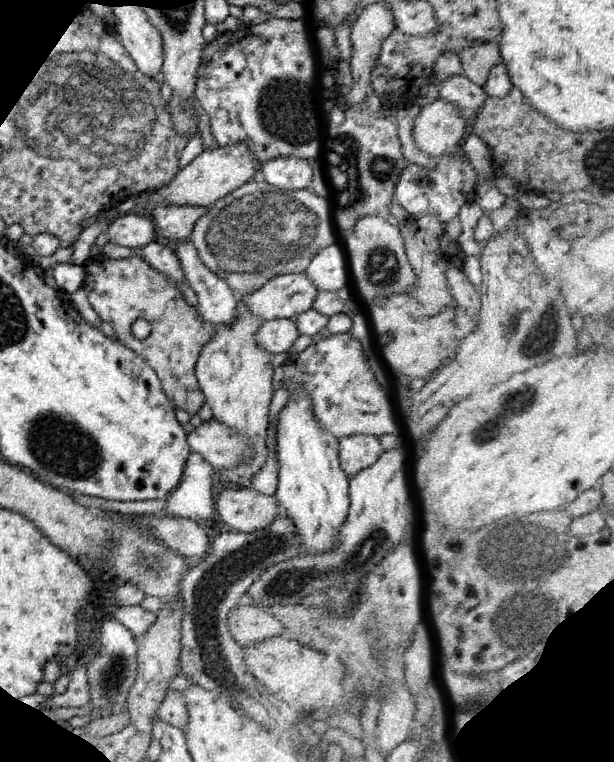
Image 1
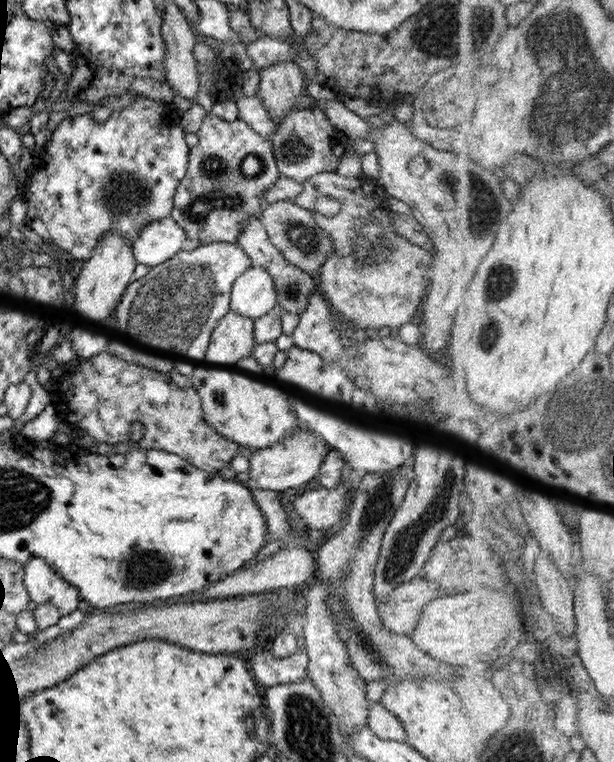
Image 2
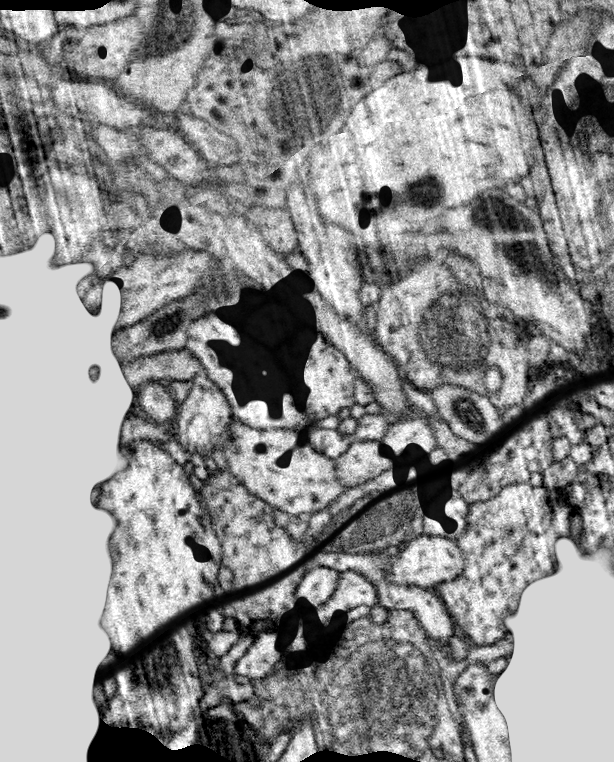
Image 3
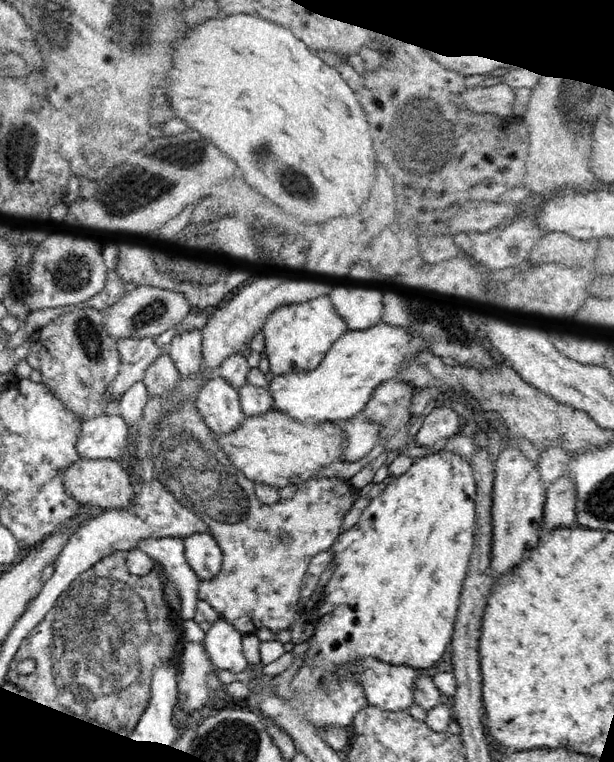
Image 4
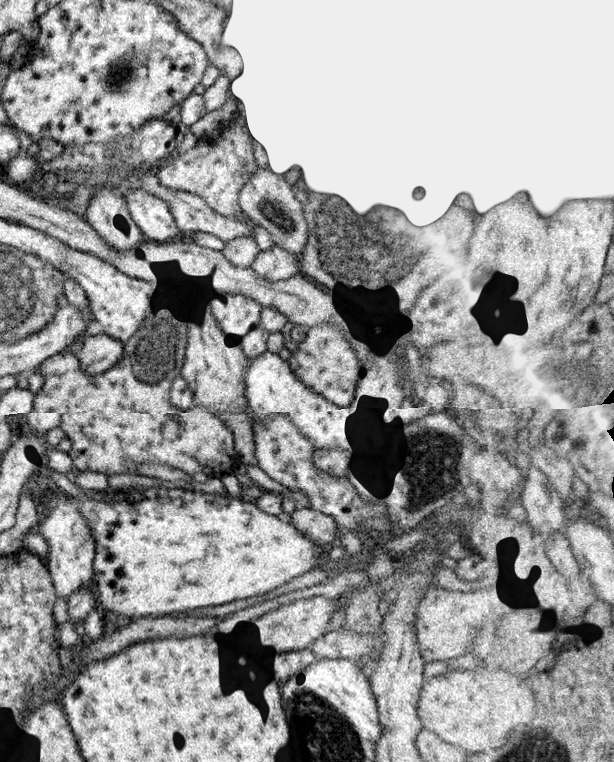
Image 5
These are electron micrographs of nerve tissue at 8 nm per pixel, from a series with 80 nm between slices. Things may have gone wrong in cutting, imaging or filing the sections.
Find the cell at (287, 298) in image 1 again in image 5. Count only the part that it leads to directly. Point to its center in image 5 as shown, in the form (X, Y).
(236, 315)

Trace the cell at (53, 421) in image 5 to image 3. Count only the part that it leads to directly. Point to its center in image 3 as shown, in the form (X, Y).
(258, 662)

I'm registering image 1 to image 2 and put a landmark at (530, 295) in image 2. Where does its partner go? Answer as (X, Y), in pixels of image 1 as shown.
(546, 424)

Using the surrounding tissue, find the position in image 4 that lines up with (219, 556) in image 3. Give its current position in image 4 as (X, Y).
(328, 550)

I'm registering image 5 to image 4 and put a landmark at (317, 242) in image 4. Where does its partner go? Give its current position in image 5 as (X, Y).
(452, 343)

